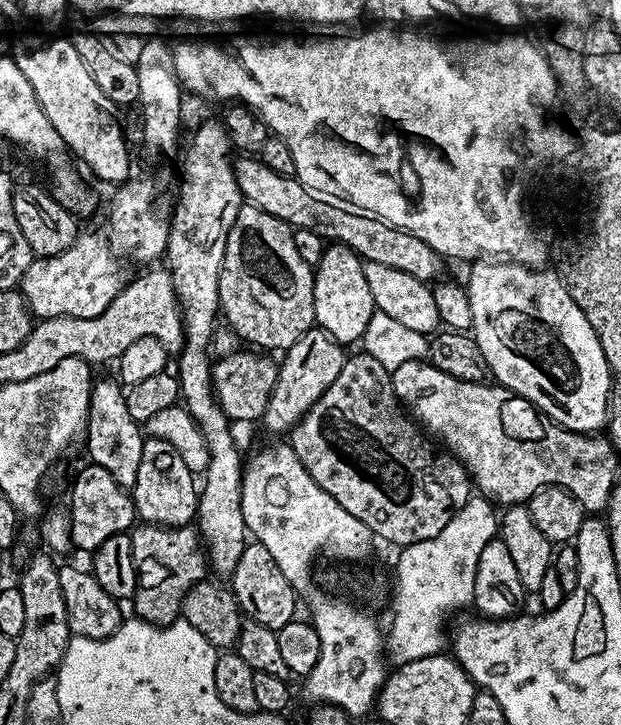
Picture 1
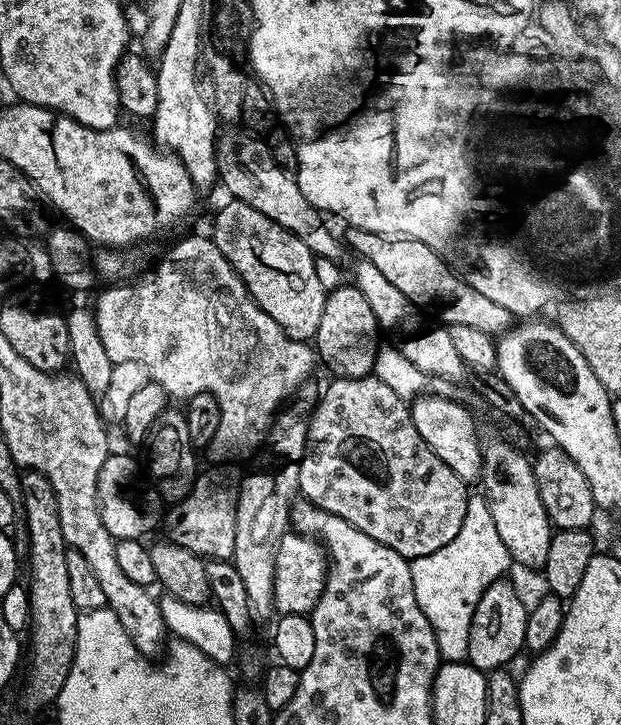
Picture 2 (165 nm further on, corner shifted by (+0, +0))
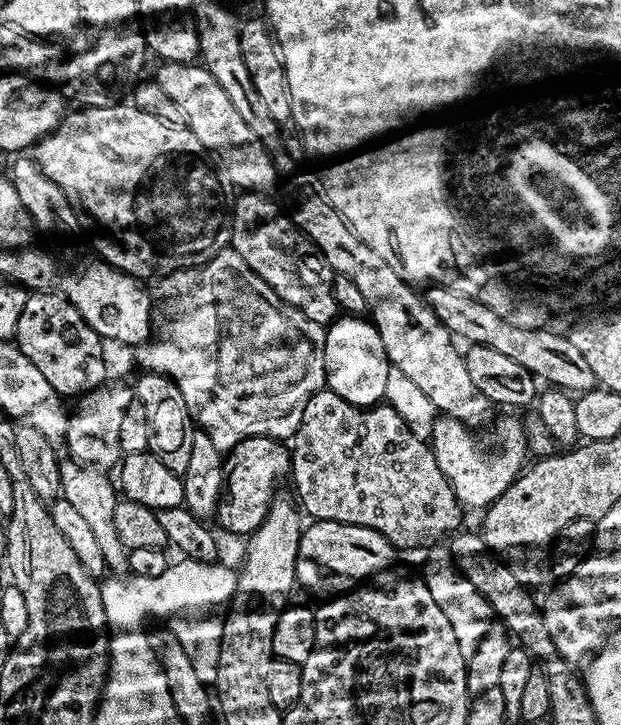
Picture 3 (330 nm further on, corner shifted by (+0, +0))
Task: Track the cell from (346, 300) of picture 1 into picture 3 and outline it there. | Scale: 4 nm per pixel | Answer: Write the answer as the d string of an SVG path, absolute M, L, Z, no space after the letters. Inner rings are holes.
M344 314L327 325L326 370L324 371L327 391L346 398L346 402L359 408L373 407L385 399L384 391L389 369L388 355L382 346L382 338L376 327L372 325L371 319Z

